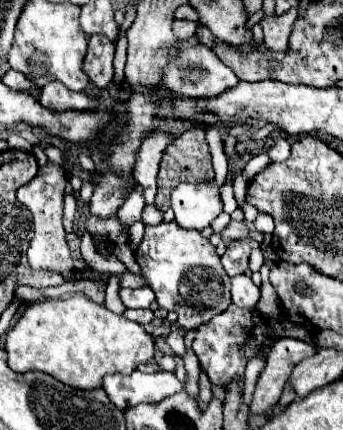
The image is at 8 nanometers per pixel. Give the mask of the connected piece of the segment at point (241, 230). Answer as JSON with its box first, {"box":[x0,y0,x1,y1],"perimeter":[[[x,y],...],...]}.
{"box":[222,222,250,242],"perimeter":[[[230,222],[224,232],[222,232],[222,238],[228,242],[228,240],[246,240],[250,238],[250,230],[244,222]]]}

